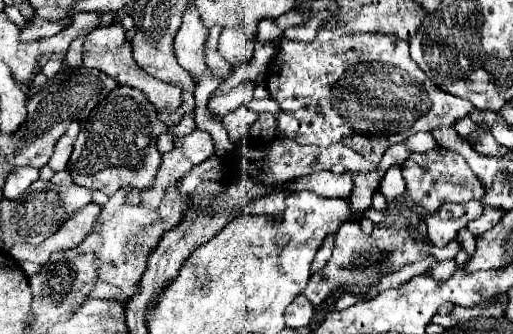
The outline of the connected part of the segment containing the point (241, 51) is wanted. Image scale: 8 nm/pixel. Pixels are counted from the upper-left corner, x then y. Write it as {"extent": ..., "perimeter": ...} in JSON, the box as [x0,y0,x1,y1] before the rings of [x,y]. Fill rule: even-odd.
{"extent":[218,28,254,68],"perimeter":[[[226,28],[220,34],[220,44],[218,44],[218,52],[222,54],[222,58],[238,68],[242,64],[248,64],[252,60],[252,52],[254,52],[254,40],[250,40],[244,30],[240,28]]]}

